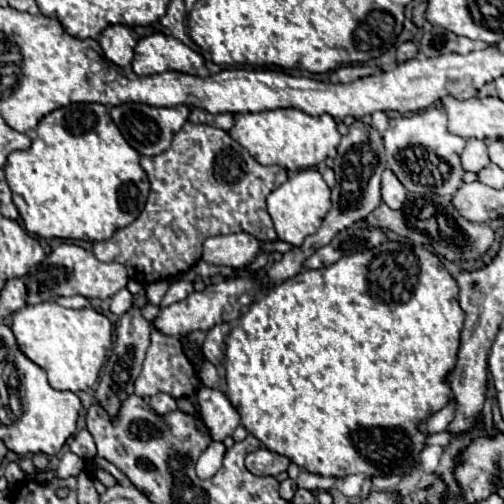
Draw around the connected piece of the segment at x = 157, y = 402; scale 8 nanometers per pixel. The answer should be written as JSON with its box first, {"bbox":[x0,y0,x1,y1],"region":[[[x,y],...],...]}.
{"bbox":[149,392,177,414],"region":[[[161,392],[161,394],[153,396],[153,398],[149,398],[149,404],[153,406],[153,410],[155,410],[157,414],[167,414],[167,412],[177,410],[177,400],[171,398],[171,396],[165,394],[165,392]]]}

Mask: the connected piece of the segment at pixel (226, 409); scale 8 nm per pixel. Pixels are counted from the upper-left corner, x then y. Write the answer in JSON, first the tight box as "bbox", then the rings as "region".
{"bbox":[197,388,239,440],"region":[[[201,388],[197,390],[197,402],[199,414],[205,426],[209,426],[213,440],[223,440],[225,436],[231,436],[233,430],[239,426],[239,414],[225,392],[217,388]]]}

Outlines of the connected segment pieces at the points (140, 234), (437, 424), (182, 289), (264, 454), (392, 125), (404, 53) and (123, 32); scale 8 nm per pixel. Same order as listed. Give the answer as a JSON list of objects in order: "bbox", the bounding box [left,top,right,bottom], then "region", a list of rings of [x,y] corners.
[{"bbox":[93,120,287,284],"region":[[[191,120],[185,122],[185,126],[175,134],[173,138],[173,144],[169,150],[165,150],[163,154],[159,156],[153,156],[153,158],[145,158],[141,156],[141,168],[147,172],[149,176],[149,182],[151,182],[151,192],[149,192],[149,198],[147,198],[147,204],[143,208],[143,212],[139,214],[139,218],[117,230],[117,234],[113,234],[113,238],[109,240],[103,240],[103,242],[95,242],[93,244],[93,254],[101,260],[101,262],[119,262],[123,264],[133,276],[137,276],[137,282],[141,284],[147,284],[147,282],[157,282],[159,278],[161,280],[167,280],[167,278],[173,278],[181,272],[187,272],[199,258],[201,258],[201,250],[203,250],[203,242],[209,238],[209,236],[219,236],[219,234],[231,234],[231,232],[247,232],[251,236],[255,236],[259,242],[275,242],[277,240],[277,234],[273,230],[273,222],[269,218],[269,212],[267,212],[267,204],[265,204],[265,198],[271,190],[275,190],[279,184],[283,184],[287,180],[287,172],[281,168],[281,166],[261,166],[241,144],[237,144],[225,130],[219,130],[219,128],[213,128],[213,126],[207,126],[207,124],[193,124]]]},{"bbox":[419,400,455,436],"region":[[[451,400],[442,410],[431,415],[425,422],[421,422],[419,424],[420,431],[427,436],[444,431],[447,424],[453,419],[454,411],[455,401]]]},{"bbox":[161,282,193,306],"region":[[[175,282],[175,284],[171,284],[171,288],[167,290],[167,294],[163,296],[163,300],[161,300],[161,306],[171,306],[171,304],[175,304],[175,302],[181,302],[181,300],[185,300],[189,294],[193,292],[193,284],[191,282]]]},{"bbox":[245,448,291,476],"region":[[[259,448],[257,452],[251,452],[245,458],[245,464],[247,464],[247,470],[251,474],[257,474],[257,476],[277,476],[279,472],[285,472],[289,468],[291,460],[287,456],[271,452],[267,448]]]},{"bbox":[383,108,465,196],"region":[[[427,108],[421,112],[389,118],[389,128],[383,134],[387,164],[409,192],[435,192],[441,196],[453,196],[463,184],[459,156],[465,148],[465,140],[447,130],[447,114],[443,108]]]},{"bbox":[397,42,417,62],"region":[[[403,42],[401,46],[397,46],[397,62],[405,62],[417,56],[417,46],[413,42]]]},{"bbox":[99,24,137,68],"region":[[[117,24],[117,26],[107,26],[101,32],[99,44],[101,44],[103,54],[105,54],[107,60],[125,68],[133,60],[133,50],[135,50],[137,38],[135,38],[135,34],[129,26]]]}]

